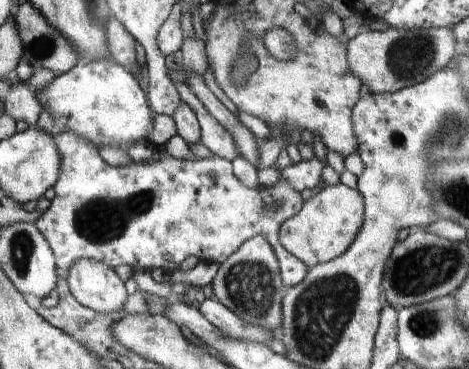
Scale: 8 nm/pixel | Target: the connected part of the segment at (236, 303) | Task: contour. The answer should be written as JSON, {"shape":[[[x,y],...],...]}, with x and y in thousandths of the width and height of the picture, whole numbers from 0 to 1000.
{"shape":[[[561,637],[535,642],[484,707],[467,715],[454,759],[458,808],[516,864],[557,881],[580,902],[599,889],[608,783],[595,702]]]}

